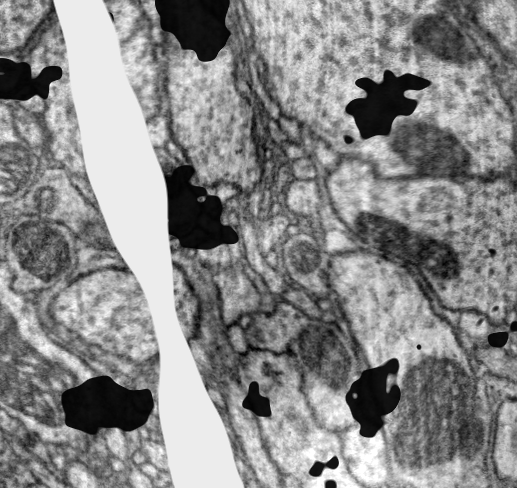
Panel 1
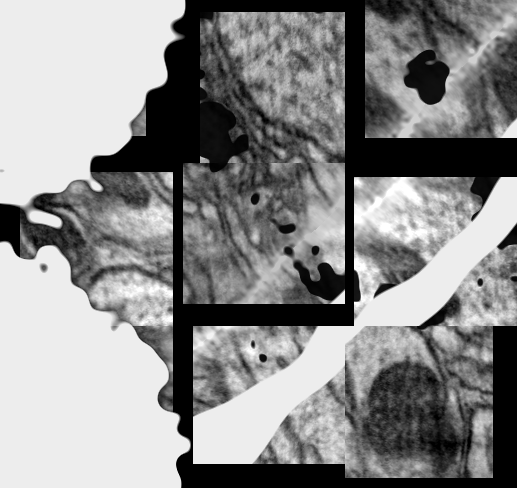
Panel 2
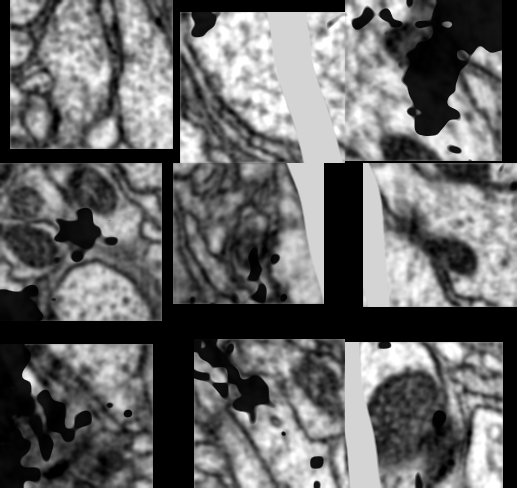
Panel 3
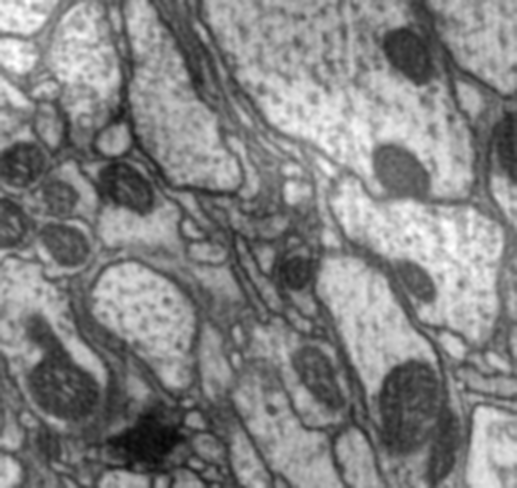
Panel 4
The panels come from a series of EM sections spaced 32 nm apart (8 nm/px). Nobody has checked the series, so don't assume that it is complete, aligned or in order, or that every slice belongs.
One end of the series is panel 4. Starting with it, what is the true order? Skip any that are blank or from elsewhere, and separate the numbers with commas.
4, 3, 2, 1

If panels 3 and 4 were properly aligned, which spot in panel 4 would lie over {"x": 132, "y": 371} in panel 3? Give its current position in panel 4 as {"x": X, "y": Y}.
{"x": 184, "y": 348}

